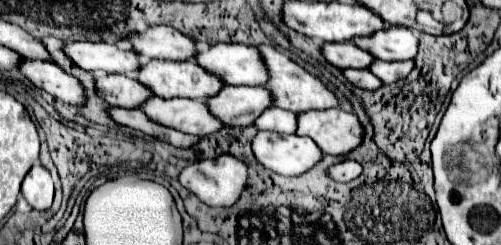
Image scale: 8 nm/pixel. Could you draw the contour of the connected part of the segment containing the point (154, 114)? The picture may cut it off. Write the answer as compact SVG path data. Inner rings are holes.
M151 97L151 101L145 101L139 109L159 125L167 125L171 129L179 129L181 133L191 133L197 137L209 135L223 127L223 123L207 111L205 101L199 99Z

